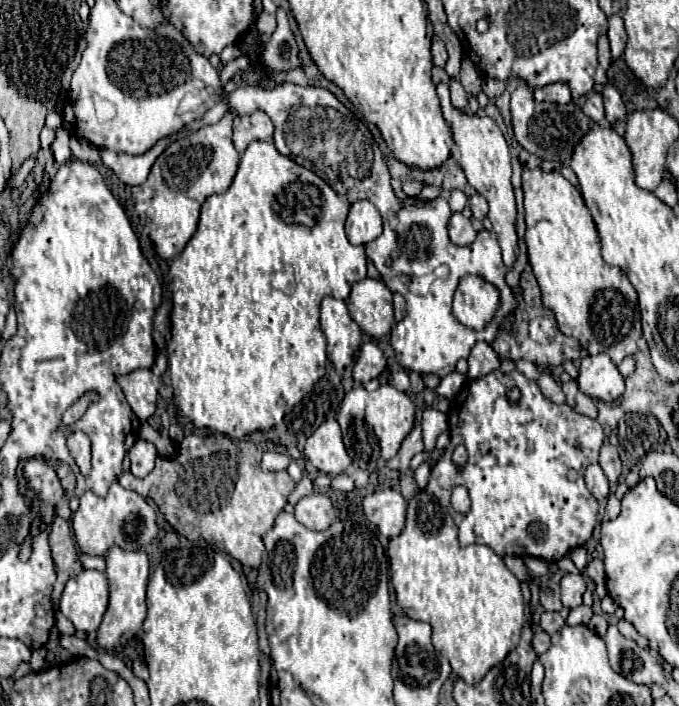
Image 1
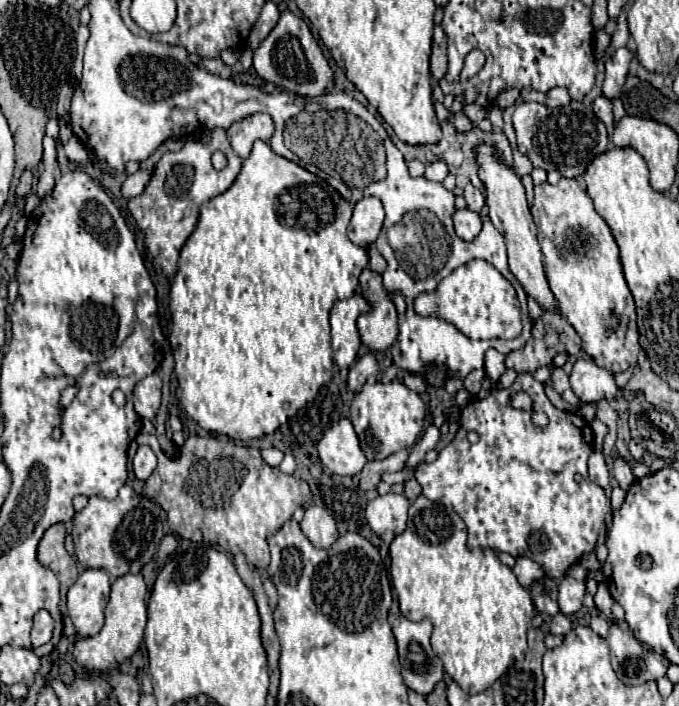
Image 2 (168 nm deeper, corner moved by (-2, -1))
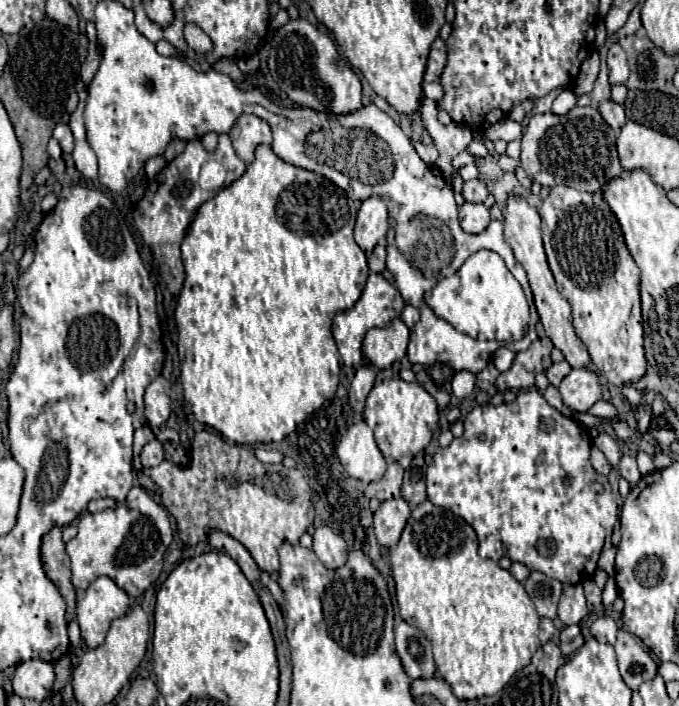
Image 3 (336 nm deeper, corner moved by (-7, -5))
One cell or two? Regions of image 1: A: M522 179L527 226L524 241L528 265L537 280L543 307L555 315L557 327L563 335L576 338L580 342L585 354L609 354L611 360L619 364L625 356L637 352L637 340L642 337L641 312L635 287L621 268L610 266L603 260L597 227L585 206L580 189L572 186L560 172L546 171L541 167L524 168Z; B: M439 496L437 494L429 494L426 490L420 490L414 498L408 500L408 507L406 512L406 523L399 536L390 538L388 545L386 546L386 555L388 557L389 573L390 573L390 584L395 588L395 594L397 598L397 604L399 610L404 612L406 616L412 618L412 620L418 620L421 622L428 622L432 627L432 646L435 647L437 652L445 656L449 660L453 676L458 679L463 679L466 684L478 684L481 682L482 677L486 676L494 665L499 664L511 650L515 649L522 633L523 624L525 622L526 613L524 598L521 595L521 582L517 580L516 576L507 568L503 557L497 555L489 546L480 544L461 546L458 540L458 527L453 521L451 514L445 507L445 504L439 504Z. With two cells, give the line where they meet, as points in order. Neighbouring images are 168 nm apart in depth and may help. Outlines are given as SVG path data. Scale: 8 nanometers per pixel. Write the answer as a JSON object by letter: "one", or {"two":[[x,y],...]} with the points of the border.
{"A":"one","B":"one"}

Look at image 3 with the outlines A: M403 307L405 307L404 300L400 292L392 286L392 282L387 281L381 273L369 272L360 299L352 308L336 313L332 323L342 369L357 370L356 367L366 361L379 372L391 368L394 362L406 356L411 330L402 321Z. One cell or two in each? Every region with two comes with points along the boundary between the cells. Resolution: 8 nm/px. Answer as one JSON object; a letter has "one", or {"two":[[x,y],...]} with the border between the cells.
{"A":{"two":[[400,316],[395,316],[383,326],[372,327],[364,334],[362,341],[364,361]]}}

